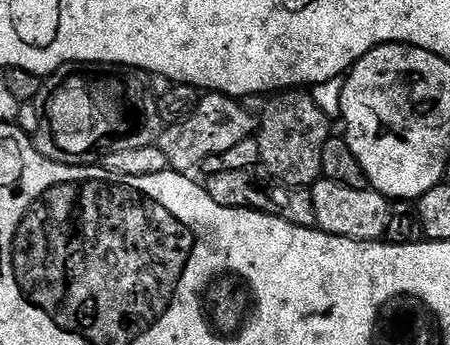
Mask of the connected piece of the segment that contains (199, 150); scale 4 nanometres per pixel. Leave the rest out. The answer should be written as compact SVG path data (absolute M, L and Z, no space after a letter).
M212 92L199 99L192 118L171 124L165 131L162 137L157 137L156 143L166 155L167 165L175 172L190 174L208 158L224 154L224 150L232 150L232 146L251 139L256 132L256 116L245 108L241 99Z

